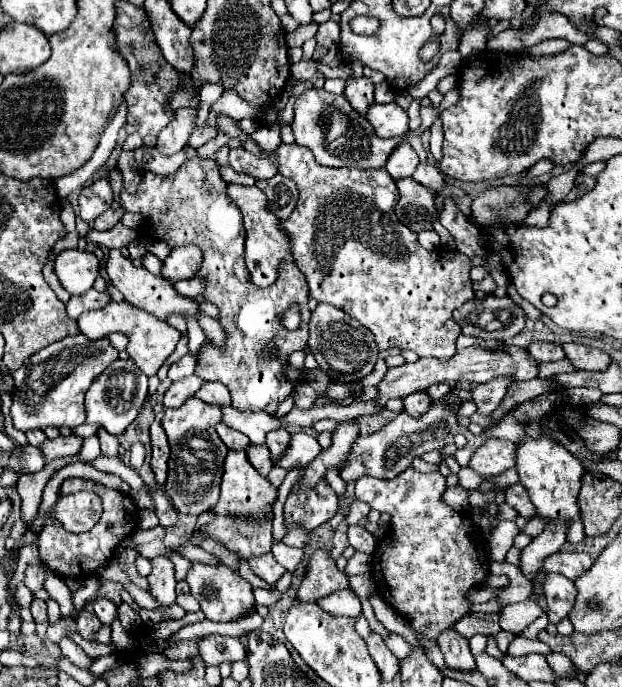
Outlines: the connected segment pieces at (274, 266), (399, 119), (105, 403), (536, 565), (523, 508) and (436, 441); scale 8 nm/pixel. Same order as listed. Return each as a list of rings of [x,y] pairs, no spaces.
[[[228,185],[228,195],[232,201],[240,207],[244,217],[244,229],[246,229],[246,249],[244,259],[246,267],[250,271],[250,283],[258,287],[270,287],[278,279],[278,267],[292,259],[290,255],[290,239],[286,239],[286,233],[282,233],[280,219],[268,211],[266,207],[266,195],[258,187],[242,187],[242,185]]]
[[[374,103],[366,119],[370,121],[378,137],[390,139],[390,137],[402,137],[408,133],[408,115],[396,103],[388,103],[388,105]]]
[[[116,359],[112,367],[108,367],[86,391],[86,423],[98,423],[112,435],[124,433],[124,429],[138,417],[140,407],[144,405],[148,393],[148,377],[138,369],[138,365],[128,359]]]
[[[556,523],[552,527],[546,527],[538,537],[534,537],[534,541],[526,549],[522,549],[520,571],[526,575],[530,583],[542,569],[544,559],[552,553],[558,553],[564,543],[566,543],[566,527],[564,523]]]
[[[520,481],[514,483],[514,485],[510,485],[510,487],[506,489],[506,503],[512,505],[512,507],[514,507],[522,517],[526,517],[526,519],[534,513],[534,505],[530,503],[528,493],[526,489],[522,487]]]
[[[448,397],[434,401],[430,411],[420,419],[414,419],[406,413],[400,413],[394,421],[390,421],[386,427],[382,427],[374,435],[358,437],[350,447],[350,455],[346,457],[346,467],[342,467],[342,471],[340,471],[340,477],[344,479],[344,483],[358,481],[364,475],[378,477],[378,479],[394,479],[406,467],[412,465],[414,457],[420,457],[426,451],[434,451],[434,449],[442,449],[446,445],[452,445],[454,435],[466,433],[468,429],[460,427],[456,423],[456,417],[442,405],[446,399]]]

